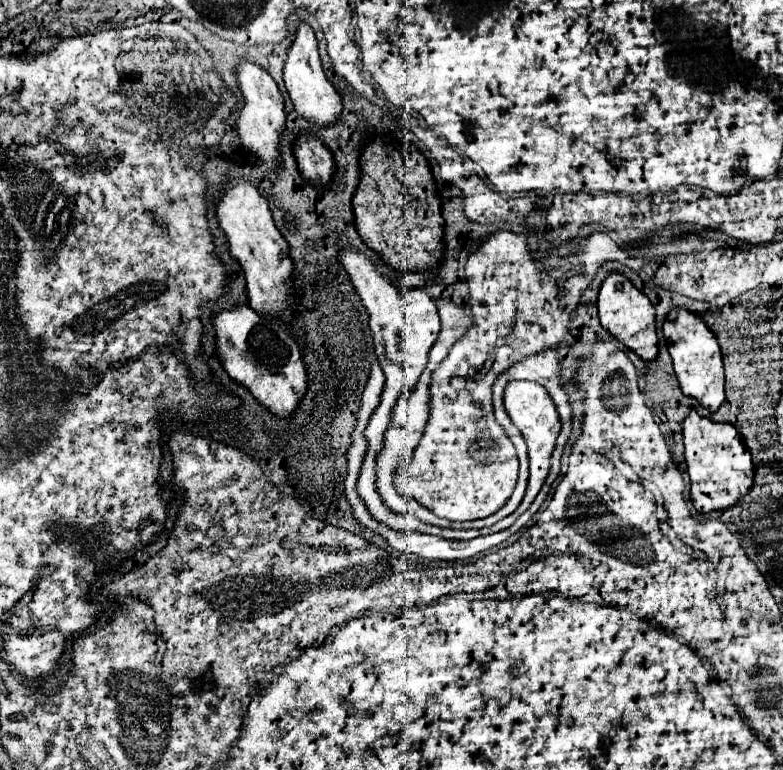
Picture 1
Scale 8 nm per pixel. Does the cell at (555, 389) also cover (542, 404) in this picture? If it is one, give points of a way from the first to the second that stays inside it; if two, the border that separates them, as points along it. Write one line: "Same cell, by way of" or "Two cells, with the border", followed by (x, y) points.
Two cells, with the border (507, 382), (511, 380), (536, 382), (544, 386), (551, 395), (555, 408), (559, 413), (561, 425), (552, 454)

